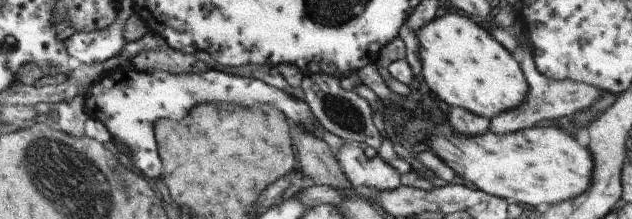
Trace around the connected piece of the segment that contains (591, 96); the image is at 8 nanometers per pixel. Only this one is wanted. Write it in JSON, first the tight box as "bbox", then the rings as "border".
{"bbox":[490,46,604,135],"border":[[[518,46],[515,50],[515,56],[524,70],[526,84],[528,84],[528,96],[525,96],[524,108],[512,108],[512,112],[499,112],[500,116],[494,116],[490,131],[496,134],[503,135],[506,132],[516,132],[516,130],[530,128],[530,126],[534,126],[536,122],[542,122],[542,120],[558,120],[562,116],[570,116],[572,112],[578,112],[578,110],[590,106],[604,92],[599,88],[586,86],[586,83],[578,84],[578,82],[572,82],[572,80],[562,80],[562,82],[548,80],[537,69],[533,54],[530,52],[530,46]]]}

